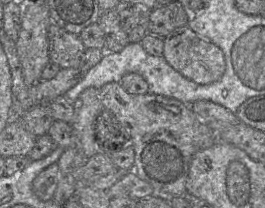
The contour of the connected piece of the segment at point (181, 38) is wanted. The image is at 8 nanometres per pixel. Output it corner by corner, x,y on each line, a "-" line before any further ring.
188,26
164,38
163,57
177,72
200,85
220,80
226,69
223,51

